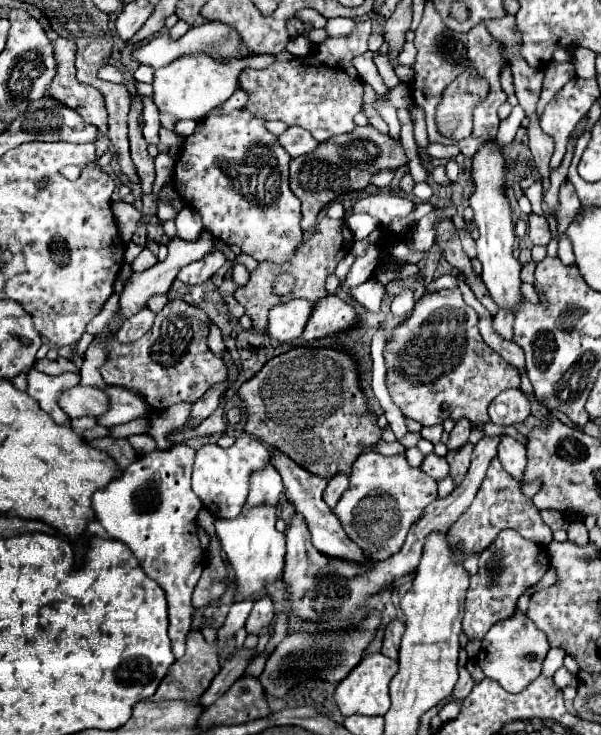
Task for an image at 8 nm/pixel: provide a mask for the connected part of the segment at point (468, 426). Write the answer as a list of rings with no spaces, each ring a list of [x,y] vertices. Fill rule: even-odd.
[[[458,419],[458,421],[456,421],[456,427],[454,427],[452,433],[450,433],[450,441],[446,443],[446,447],[448,447],[448,449],[462,447],[462,445],[468,441],[470,431],[472,431],[472,423],[468,423],[468,419]]]

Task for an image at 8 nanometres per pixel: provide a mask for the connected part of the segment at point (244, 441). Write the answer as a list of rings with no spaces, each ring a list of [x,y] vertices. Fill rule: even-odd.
[[[250,435],[236,437],[234,445],[222,449],[220,445],[204,445],[196,451],[194,473],[192,473],[192,491],[200,497],[204,507],[218,519],[234,519],[248,495],[252,473],[266,467],[270,461],[268,449]]]

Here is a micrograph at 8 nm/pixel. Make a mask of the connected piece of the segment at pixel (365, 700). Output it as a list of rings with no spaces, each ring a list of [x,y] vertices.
[[[372,653],[366,655],[356,667],[354,671],[336,685],[334,691],[334,701],[340,709],[340,713],[344,717],[348,715],[386,715],[386,711],[390,709],[390,701],[388,701],[388,685],[392,681],[392,677],[398,671],[398,661],[382,655],[382,653]]]

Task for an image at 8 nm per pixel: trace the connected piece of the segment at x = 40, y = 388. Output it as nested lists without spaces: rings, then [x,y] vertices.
[[[30,369],[28,373],[28,389],[26,393],[30,397],[34,397],[38,401],[38,405],[60,425],[64,425],[68,419],[68,415],[64,415],[64,411],[60,411],[58,399],[62,395],[62,391],[76,387],[80,381],[80,377],[76,373],[64,373],[58,377],[40,373],[36,369]]]

